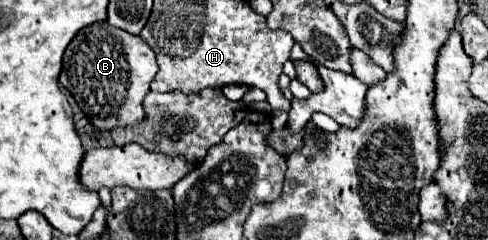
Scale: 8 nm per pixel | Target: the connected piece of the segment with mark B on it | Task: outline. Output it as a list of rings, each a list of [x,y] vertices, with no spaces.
[[[95,22],[81,28],[69,42],[59,82],[73,94],[83,114],[99,130],[111,130],[115,124],[125,126],[143,120],[143,98],[157,70],[155,54],[143,38],[109,26],[109,22]]]

